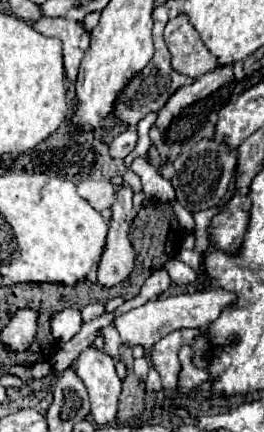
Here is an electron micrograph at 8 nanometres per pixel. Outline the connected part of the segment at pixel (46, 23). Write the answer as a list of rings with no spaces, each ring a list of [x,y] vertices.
[[[41,18],[33,24],[37,32],[43,36],[59,38],[63,44],[63,58],[65,58],[65,72],[71,82],[75,82],[77,66],[81,64],[81,58],[89,50],[89,34],[87,30],[73,20],[65,18]]]

